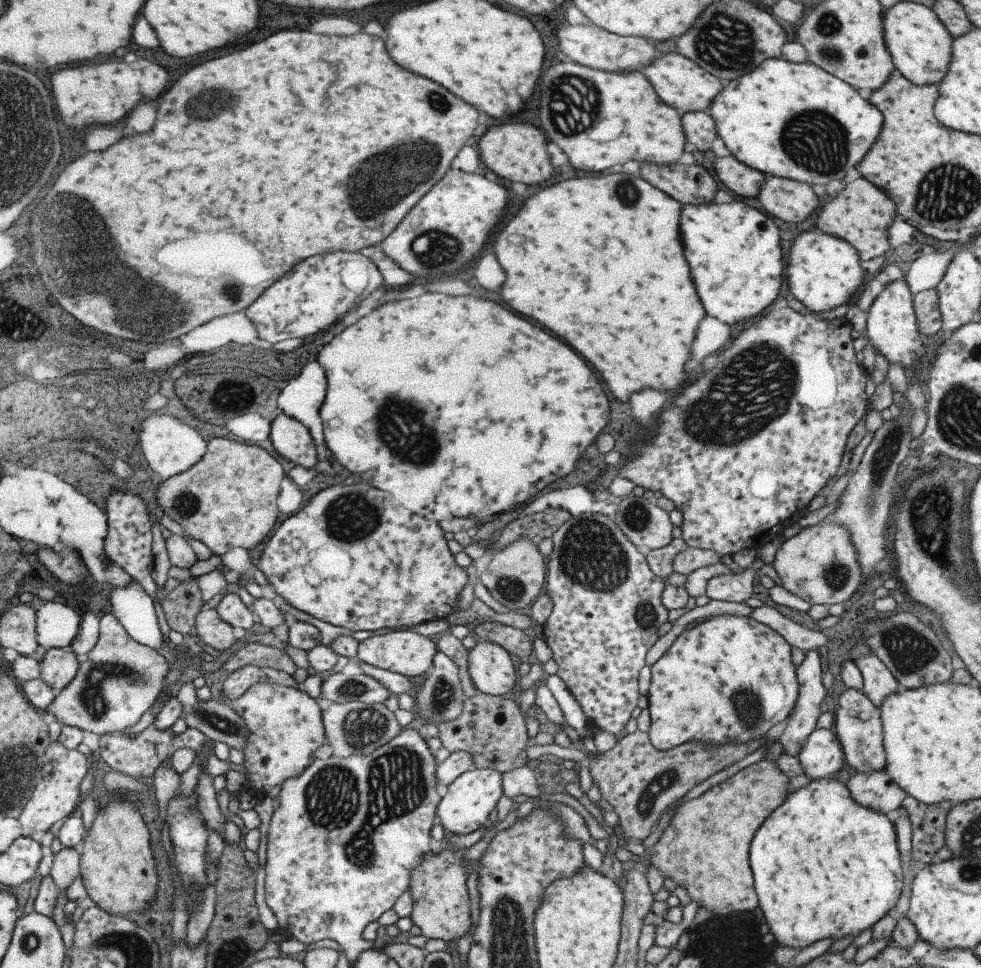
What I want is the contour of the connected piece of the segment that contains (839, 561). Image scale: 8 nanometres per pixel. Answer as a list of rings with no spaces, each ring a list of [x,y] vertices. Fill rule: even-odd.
[[[837,523],[811,525],[784,539],[775,552],[772,567],[780,585],[810,605],[843,603],[863,582],[848,531]]]

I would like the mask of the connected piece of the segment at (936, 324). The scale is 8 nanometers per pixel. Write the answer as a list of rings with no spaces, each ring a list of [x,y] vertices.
[[[927,289],[912,295],[912,305],[919,332],[925,336],[935,336],[941,328],[936,289]]]

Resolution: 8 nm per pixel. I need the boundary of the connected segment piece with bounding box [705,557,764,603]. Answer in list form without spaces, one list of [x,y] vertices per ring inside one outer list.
[[[754,558],[750,567],[741,573],[725,572],[706,581],[705,595],[710,599],[726,600],[734,603],[743,603],[753,594],[753,579],[764,562],[761,558]]]

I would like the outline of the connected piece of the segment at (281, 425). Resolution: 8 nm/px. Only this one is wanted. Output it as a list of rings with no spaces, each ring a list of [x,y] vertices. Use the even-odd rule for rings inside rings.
[[[283,412],[272,421],[270,442],[275,452],[297,467],[313,468],[320,459],[320,451],[317,450],[318,446],[315,446],[309,428]]]

